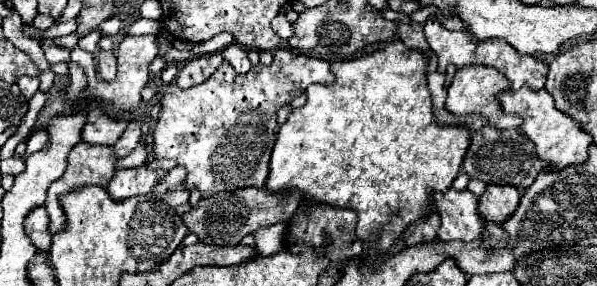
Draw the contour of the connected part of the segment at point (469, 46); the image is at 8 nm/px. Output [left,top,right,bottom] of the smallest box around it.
[423,16,547,92]

